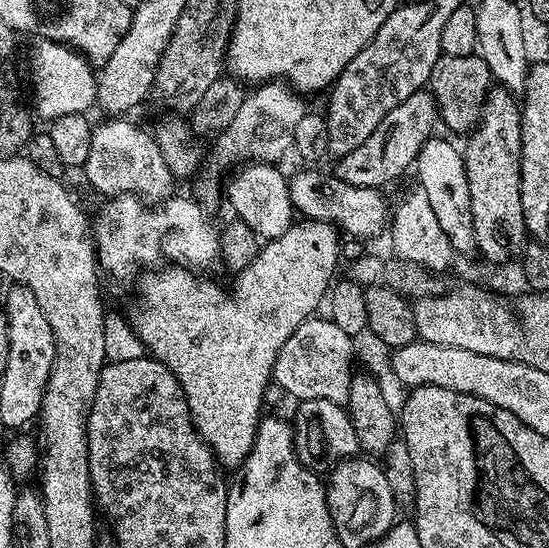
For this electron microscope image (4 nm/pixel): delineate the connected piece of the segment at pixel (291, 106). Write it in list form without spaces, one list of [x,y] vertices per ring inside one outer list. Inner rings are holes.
[[[262,82],[255,88],[258,88],[255,92],[247,91],[244,102],[240,102],[240,110],[236,110],[236,118],[232,118],[232,122],[228,122],[228,126],[213,141],[214,149],[211,152],[209,149],[208,159],[204,164],[204,172],[206,168],[210,176],[197,177],[196,199],[207,210],[214,210],[218,204],[218,196],[220,200],[220,184],[218,188],[218,180],[214,176],[220,175],[225,168],[233,169],[243,162],[277,165],[282,162],[278,160],[291,155],[296,126],[308,111],[308,104],[285,82]]]

